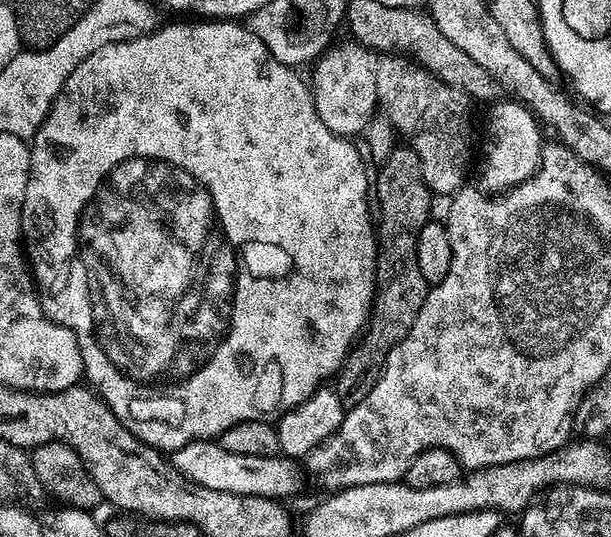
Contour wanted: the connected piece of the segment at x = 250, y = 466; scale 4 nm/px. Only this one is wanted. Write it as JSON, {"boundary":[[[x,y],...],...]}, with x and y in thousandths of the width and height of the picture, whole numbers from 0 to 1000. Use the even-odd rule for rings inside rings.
{"boundary":[[[316,819],[295,836],[285,840],[280,849],[282,864],[301,888],[318,896],[319,901],[339,905],[345,912],[368,912],[375,918],[394,918],[399,922],[419,922],[430,918],[444,929],[466,931],[466,926],[486,918],[499,888],[494,870],[476,857],[478,851],[458,845],[447,853],[419,853],[398,845],[376,844],[352,819]]]}

